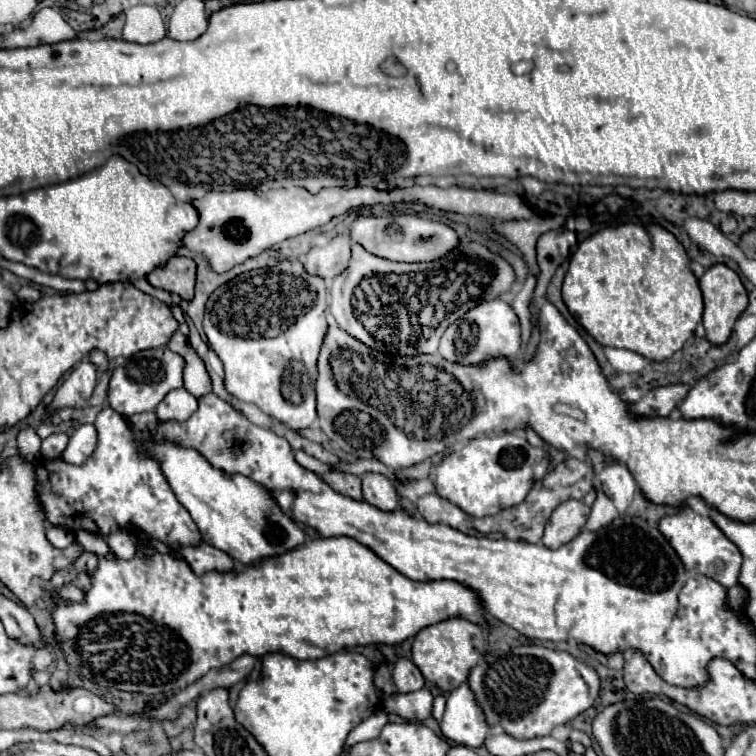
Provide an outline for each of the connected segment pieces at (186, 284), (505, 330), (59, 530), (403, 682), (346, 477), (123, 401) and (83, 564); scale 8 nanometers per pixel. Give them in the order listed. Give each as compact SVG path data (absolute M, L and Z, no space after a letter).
M173 256L163 266L157 266L147 274L147 282L155 288L175 292L183 300L191 300L195 288L195 262L191 258Z
M495 298L491 302L481 302L479 306L469 310L461 320L453 322L441 338L439 354L449 362L461 366L481 366L491 358L515 358L519 354L519 348L521 348L519 318L505 300Z
M51 526L47 532L46 537L51 544L58 548L64 549L75 541L75 536L71 532L62 527Z
M401 658L395 664L393 682L397 686L397 692L415 692L425 686L425 678L423 678L421 670L407 658Z
M327 472L321 476L335 492L353 498L353 500L363 500L361 496L361 478L355 474L347 474L347 472Z
M155 348L155 350L143 350L133 354L125 360L123 366L117 366L111 374L109 388L107 388L107 400L113 410L117 410L121 416L131 416L147 410L155 410L157 404L175 388L183 388L183 368L185 360L171 352L169 348Z
M83 552L81 558L75 562L75 568L77 572L93 572L97 566L97 554L91 554L91 552Z

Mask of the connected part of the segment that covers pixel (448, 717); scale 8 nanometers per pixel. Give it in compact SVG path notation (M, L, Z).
M467 682L449 692L441 732L445 738L469 748L479 748L485 744L491 726L487 724L483 708L475 700L475 694Z

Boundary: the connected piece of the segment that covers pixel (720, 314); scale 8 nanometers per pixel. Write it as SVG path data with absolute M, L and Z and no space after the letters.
M713 264L699 278L699 286L701 286L701 292L703 292L703 302L705 302L703 326L705 326L705 332L707 332L707 340L713 342L713 344L725 344L727 338L731 336L735 320L747 308L747 292L741 284L741 278L729 266Z

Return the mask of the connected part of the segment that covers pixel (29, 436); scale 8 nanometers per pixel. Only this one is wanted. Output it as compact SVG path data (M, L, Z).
M25 428L21 430L19 438L17 438L17 448L21 452L21 456L27 462L35 462L39 458L39 446L41 446L41 438L37 436L37 432L33 428Z

